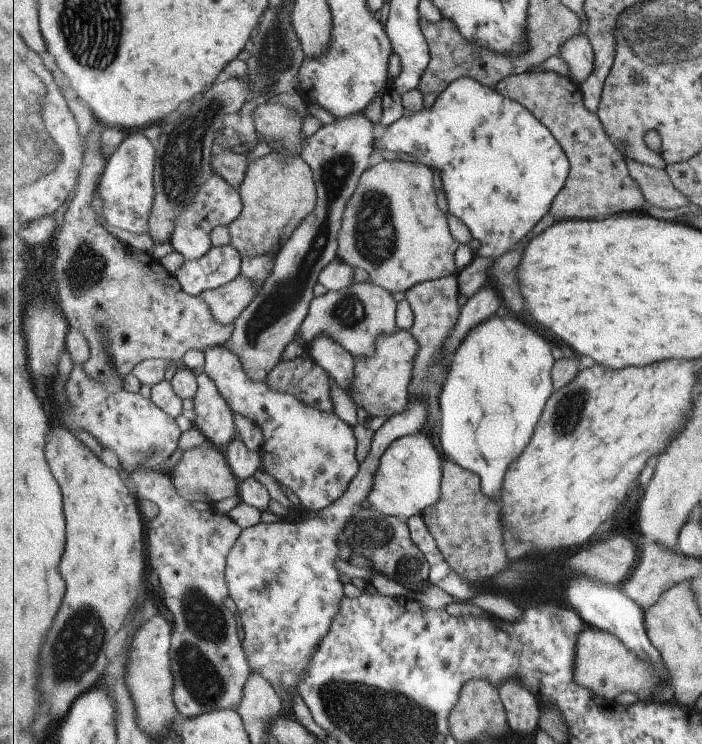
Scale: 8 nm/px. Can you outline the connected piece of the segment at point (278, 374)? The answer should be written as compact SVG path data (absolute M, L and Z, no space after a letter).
M304 353L294 359L279 361L265 381L275 392L292 394L306 405L333 413L327 374L308 353Z

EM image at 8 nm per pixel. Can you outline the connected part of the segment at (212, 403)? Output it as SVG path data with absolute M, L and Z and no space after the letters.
M204 370L196 373L198 393L193 400L198 417L193 425L203 431L208 444L224 450L237 434L234 412L218 384Z

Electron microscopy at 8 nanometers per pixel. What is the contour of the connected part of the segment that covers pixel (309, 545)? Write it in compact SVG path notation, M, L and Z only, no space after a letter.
M409 400L406 411L387 419L376 431L370 455L361 464L359 474L350 484L345 495L330 507L317 512L313 519L305 518L300 523L283 518L279 523L259 523L258 525L242 529L242 535L231 549L228 556L226 575L230 586L230 598L234 601L239 612L240 620L245 632L245 652L250 667L261 673L276 689L283 700L283 704L290 708L287 701L289 688L298 693L298 684L303 684L306 666L313 658L314 650L319 648L320 640L330 631L335 617L338 615L343 596L343 582L339 580L341 573L335 568L337 558L337 540L342 538L346 522L359 508L373 486L374 476L380 465L385 451L398 438L421 433L428 422L428 408L426 401L411 403Z

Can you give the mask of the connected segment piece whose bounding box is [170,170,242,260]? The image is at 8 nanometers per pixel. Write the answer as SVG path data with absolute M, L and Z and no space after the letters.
M213 170L206 183L196 188L194 196L187 203L183 203L175 218L175 230L170 241L183 257L191 260L200 259L212 247L209 236L211 230L216 226L228 226L239 215L241 208L241 198L237 189Z

